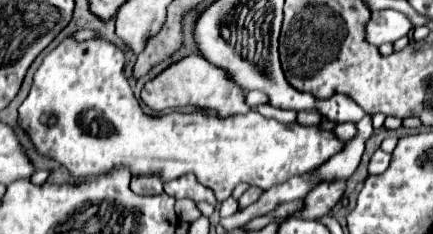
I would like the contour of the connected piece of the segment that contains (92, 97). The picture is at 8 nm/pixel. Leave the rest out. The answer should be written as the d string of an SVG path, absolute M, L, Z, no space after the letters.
M68 37L56 49L52 49L34 75L30 95L20 105L18 125L24 129L38 155L58 161L74 179L100 177L112 171L112 167L128 167L136 177L158 175L162 181L172 181L184 173L194 173L202 185L216 193L218 201L228 199L234 187L242 181L262 189L280 185L292 175L302 175L322 165L344 147L344 143L332 131L320 131L318 127L304 127L298 123L282 125L274 119L264 119L258 111L232 117L208 115L202 109L192 113L172 111L162 117L148 115L142 111L140 103L130 91L124 75L124 53L104 39L76 43L72 37Z

